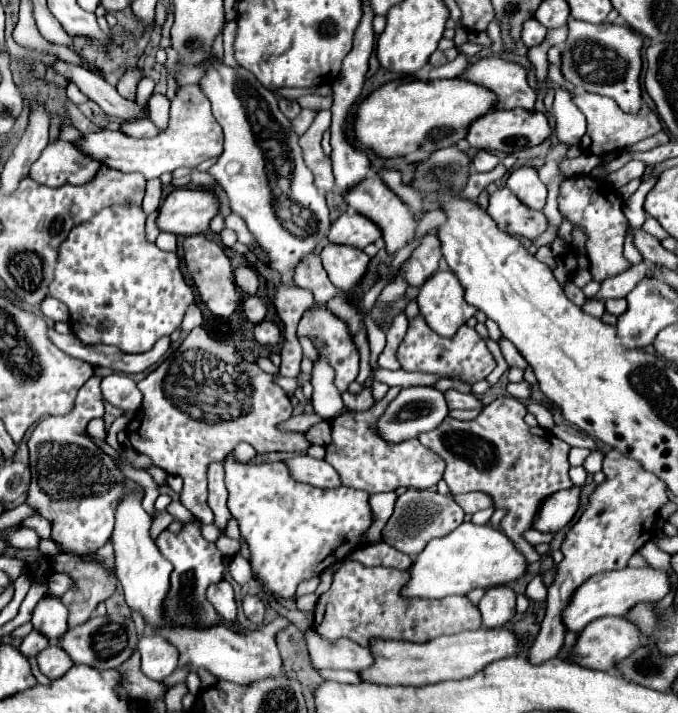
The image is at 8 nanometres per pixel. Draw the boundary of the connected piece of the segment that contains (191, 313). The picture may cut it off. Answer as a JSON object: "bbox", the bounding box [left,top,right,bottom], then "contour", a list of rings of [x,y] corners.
{"bbox":[181,305,203,333],"contour":[[[189,305],[187,313],[185,313],[185,317],[183,317],[181,327],[183,327],[183,331],[185,331],[185,333],[189,333],[191,329],[199,327],[199,325],[201,325],[201,321],[203,321],[203,317],[201,317],[201,311],[197,309],[197,305]]]}

